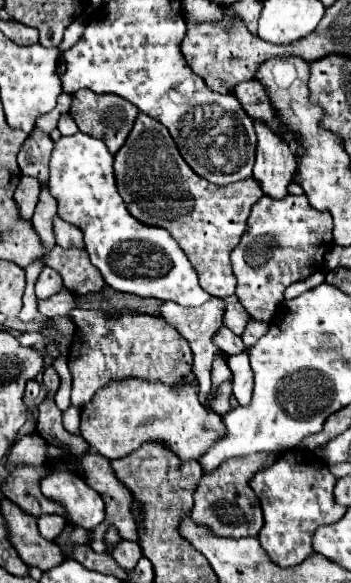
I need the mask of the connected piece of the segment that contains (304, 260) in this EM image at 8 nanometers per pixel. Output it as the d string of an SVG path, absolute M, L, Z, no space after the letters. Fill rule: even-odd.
M262 196L248 218L248 230L232 250L234 276L238 278L238 298L254 320L270 322L284 300L284 290L302 278L324 268L324 254L332 248L332 216L314 210L304 196L272 200Z

